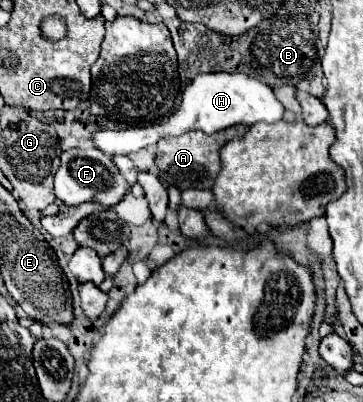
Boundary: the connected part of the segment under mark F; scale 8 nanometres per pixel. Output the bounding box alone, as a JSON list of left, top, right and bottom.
[54,148,126,208]

